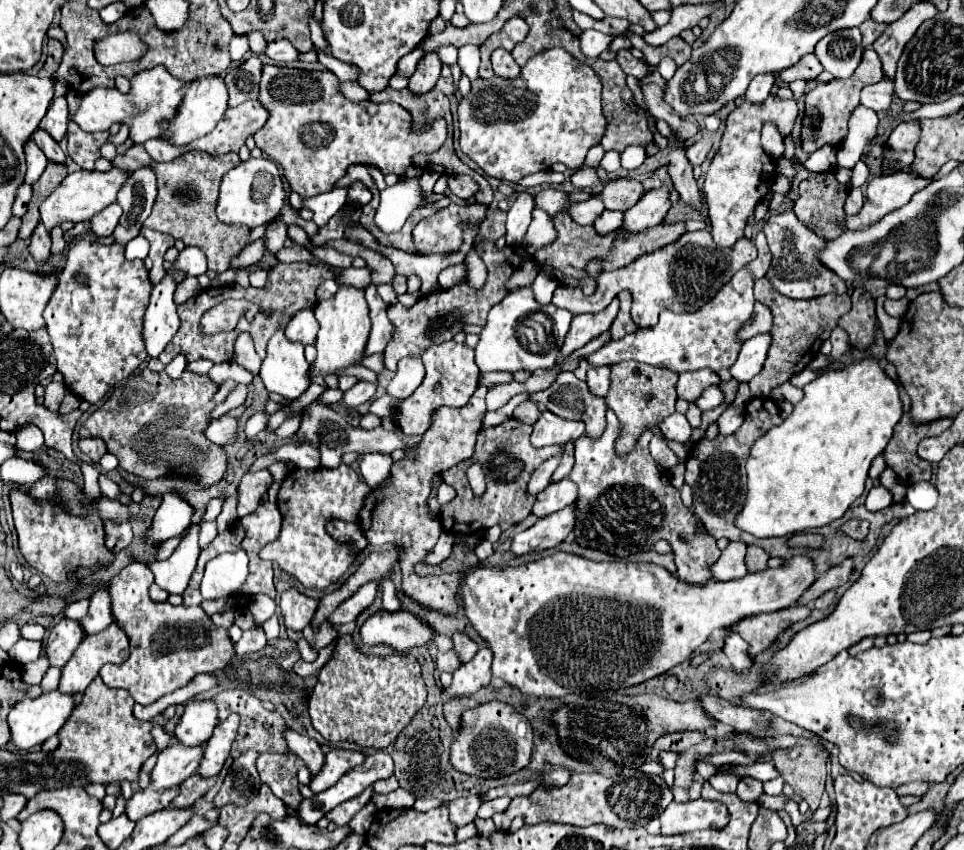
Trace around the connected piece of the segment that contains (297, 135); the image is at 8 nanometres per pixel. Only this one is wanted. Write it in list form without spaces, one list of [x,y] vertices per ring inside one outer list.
[[[264,66],[262,70],[262,82],[260,82],[260,96],[258,100],[266,106],[270,112],[270,118],[266,124],[254,134],[256,146],[268,154],[270,160],[282,166],[284,178],[290,182],[290,186],[300,194],[300,198],[316,196],[322,192],[328,192],[334,188],[334,182],[340,180],[350,164],[372,164],[380,168],[384,174],[398,174],[404,176],[404,172],[412,166],[412,156],[420,152],[436,152],[448,138],[446,120],[438,118],[432,128],[420,134],[412,134],[410,130],[410,114],[394,104],[374,104],[370,100],[366,102],[352,102],[340,92],[340,80],[330,70],[322,72],[306,72],[302,74],[284,70],[278,66]]]

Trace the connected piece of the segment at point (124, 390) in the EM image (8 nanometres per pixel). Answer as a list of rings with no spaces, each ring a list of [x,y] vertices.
[[[144,368],[114,388],[104,406],[82,424],[80,438],[102,438],[108,452],[118,456],[120,468],[136,476],[158,478],[164,474],[190,474],[196,476],[202,486],[216,484],[224,476],[226,454],[204,436],[216,390],[218,386],[208,376],[186,370],[180,380],[172,380],[166,372]]]

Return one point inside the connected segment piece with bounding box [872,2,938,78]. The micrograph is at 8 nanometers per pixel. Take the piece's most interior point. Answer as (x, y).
(889, 46)

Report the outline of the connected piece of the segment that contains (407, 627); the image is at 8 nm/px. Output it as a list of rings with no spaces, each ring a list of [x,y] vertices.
[[[378,610],[362,624],[360,638],[366,646],[386,644],[396,652],[406,652],[414,646],[428,644],[434,632],[410,612],[400,610],[392,614],[388,610]]]

